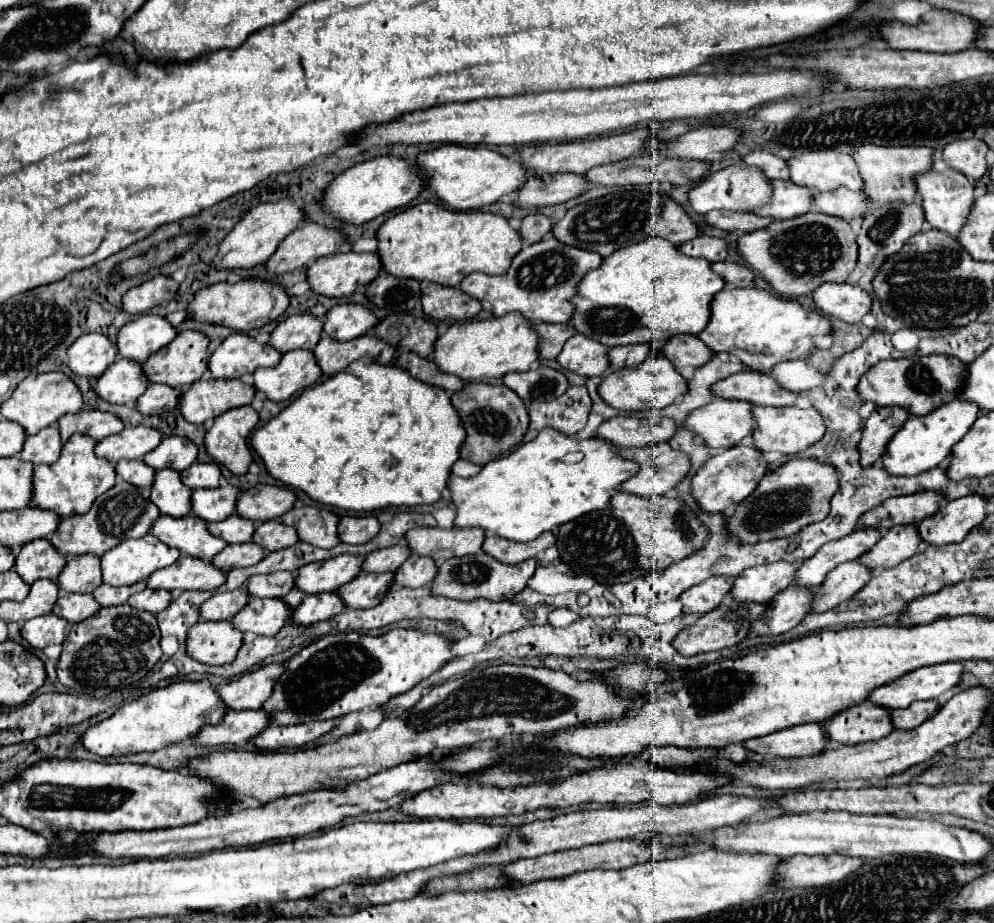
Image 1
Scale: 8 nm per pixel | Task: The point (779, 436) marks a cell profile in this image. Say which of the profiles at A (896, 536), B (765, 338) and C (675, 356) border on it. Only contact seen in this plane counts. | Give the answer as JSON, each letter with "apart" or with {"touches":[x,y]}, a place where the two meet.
{"A":"apart","B":"apart","C":"apart"}

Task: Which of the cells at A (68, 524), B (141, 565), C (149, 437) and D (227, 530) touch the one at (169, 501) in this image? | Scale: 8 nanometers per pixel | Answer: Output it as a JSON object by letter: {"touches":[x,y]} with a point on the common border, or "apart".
{"A":{"touches":[154,502]},"B":"apart","C":"apart","D":"apart"}

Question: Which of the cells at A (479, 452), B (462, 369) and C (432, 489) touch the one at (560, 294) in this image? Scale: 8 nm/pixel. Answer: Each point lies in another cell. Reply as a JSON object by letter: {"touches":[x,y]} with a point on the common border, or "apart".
{"A":"apart","B":{"touches":[515,311]},"C":"apart"}

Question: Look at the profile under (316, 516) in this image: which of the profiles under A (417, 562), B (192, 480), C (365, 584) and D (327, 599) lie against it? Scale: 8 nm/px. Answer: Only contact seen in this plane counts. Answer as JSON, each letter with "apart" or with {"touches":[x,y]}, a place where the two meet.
{"A":"apart","B":"apart","C":"apart","D":"apart"}

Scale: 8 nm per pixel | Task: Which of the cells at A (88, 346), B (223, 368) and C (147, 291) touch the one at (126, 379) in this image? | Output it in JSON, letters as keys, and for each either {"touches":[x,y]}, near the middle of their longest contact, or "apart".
{"A":{"touches":[107,368]},"B":"apart","C":"apart"}

